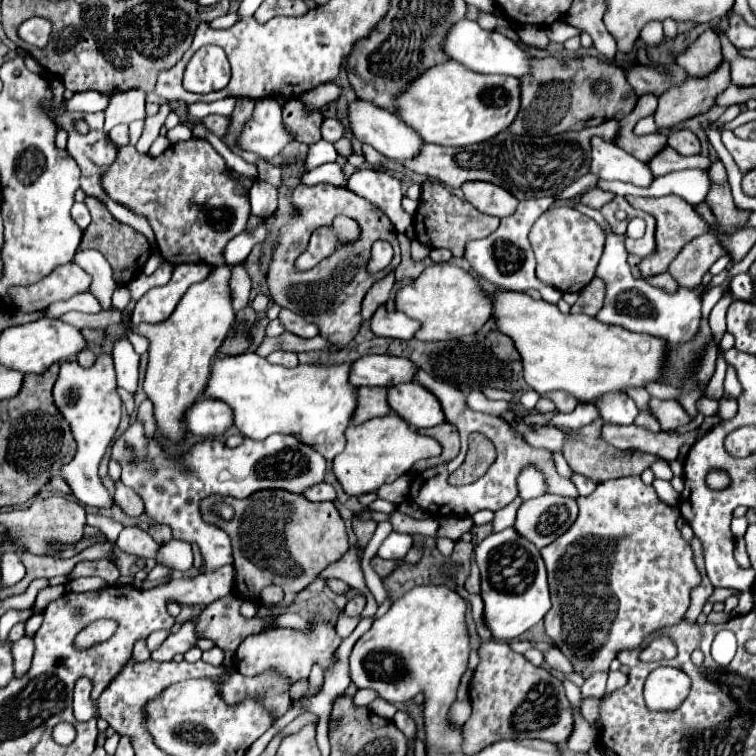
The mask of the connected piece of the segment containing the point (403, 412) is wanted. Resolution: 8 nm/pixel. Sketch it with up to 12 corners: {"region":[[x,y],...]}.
{"region":[[416,381],[388,387],[388,405],[416,429],[444,423]]}

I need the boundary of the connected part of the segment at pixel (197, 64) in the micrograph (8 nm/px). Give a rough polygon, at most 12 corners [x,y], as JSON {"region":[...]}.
{"region":[[220,47],[196,51],[184,73],[184,87],[210,93],[230,81]]}

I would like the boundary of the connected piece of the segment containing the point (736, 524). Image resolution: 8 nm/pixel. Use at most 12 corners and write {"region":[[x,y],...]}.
{"region":[[745,516],[734,517],[731,530],[736,539],[744,537],[748,528]]}

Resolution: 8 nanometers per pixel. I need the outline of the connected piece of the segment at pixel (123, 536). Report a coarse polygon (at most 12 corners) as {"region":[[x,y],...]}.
{"region":[[124,527],[116,547],[154,559],[161,547],[140,527]]}

